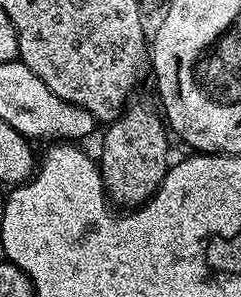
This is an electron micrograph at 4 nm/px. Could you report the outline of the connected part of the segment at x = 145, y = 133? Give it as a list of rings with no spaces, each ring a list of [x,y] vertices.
[[[132,101],[123,113],[106,127],[103,134],[103,158],[101,169],[103,185],[116,203],[134,208],[151,198],[163,183],[169,169],[167,162],[167,138],[169,130],[160,111],[143,102]]]

